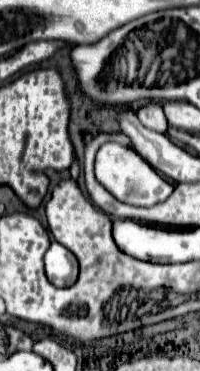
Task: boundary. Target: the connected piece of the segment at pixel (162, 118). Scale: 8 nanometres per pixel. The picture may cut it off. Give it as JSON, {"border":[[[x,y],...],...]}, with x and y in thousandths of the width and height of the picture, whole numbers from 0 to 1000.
{"border":[[[730,278],[680,299],[680,310],[690,310],[690,321],[720,342],[740,342],[760,353],[790,353],[790,358],[830,358],[840,332],[830,332],[830,310],[810,299],[810,283]]]}

